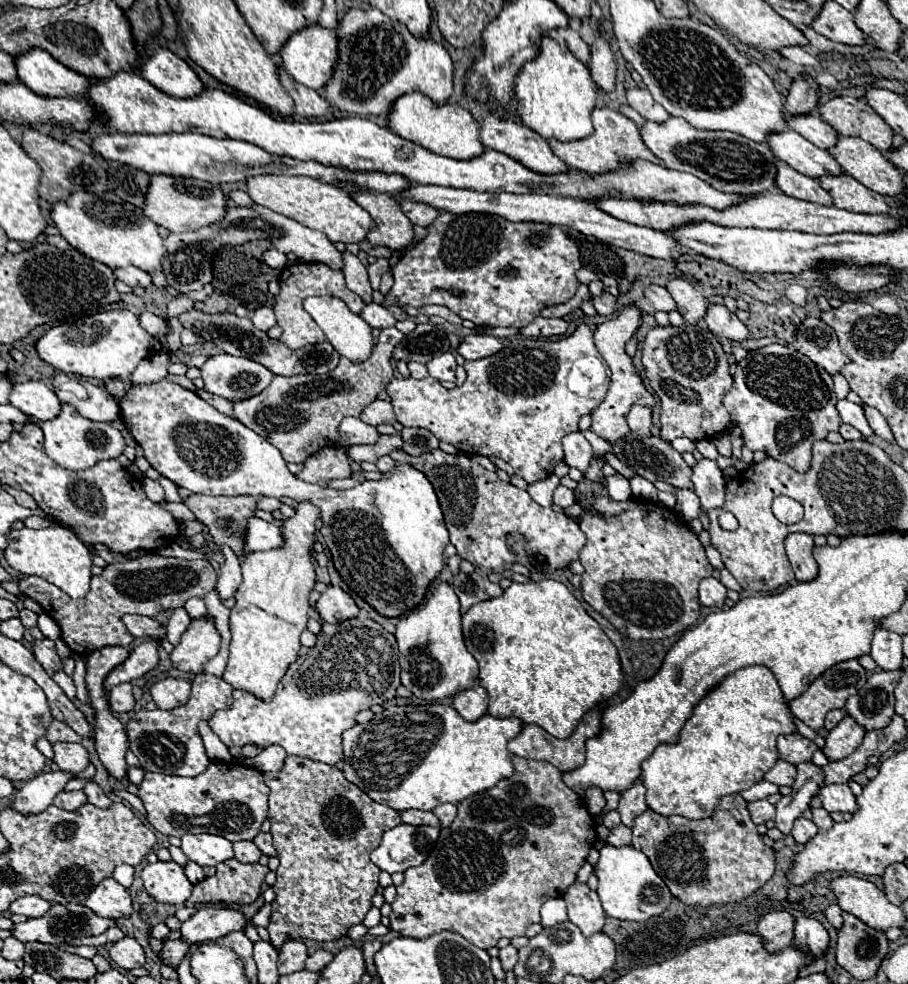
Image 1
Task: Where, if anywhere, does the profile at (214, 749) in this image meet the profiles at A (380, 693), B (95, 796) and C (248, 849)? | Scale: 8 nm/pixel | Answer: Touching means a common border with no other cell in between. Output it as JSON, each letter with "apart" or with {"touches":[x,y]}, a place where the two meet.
{"A":{"touches":[215,734]},"B":"apart","C":"apart"}

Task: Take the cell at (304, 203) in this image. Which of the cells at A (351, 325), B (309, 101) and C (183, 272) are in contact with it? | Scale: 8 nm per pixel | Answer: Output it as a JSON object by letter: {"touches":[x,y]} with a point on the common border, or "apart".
{"A":"apart","B":"apart","C":{"touches":[295,221]}}

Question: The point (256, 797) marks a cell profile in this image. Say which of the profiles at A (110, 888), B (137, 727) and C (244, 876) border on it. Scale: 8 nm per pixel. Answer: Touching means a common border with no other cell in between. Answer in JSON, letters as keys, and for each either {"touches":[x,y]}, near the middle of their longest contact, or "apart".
{"A":"apart","B":{"touches":[178,775]},"C":"apart"}

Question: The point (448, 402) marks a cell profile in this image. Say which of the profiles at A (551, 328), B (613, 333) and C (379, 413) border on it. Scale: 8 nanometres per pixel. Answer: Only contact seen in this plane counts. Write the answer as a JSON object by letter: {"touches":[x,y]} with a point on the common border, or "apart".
{"A":{"touches":[531,337]},"B":{"touches":[605,364]},"C":{"touches":[394,411]}}

